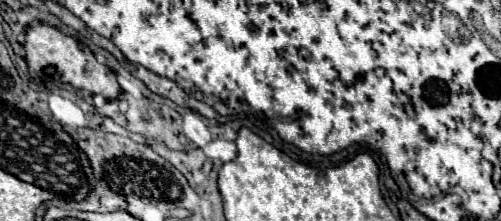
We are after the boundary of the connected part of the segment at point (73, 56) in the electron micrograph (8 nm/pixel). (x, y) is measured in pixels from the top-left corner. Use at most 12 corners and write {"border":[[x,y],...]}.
{"border":[[56,26],[26,28],[32,74],[62,82],[114,100],[114,72]]}

